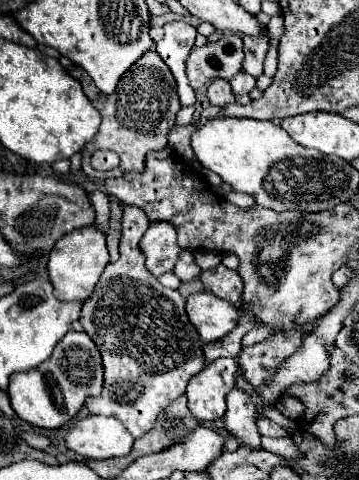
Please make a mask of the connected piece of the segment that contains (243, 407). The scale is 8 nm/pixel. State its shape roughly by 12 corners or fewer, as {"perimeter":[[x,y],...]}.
{"perimeter":[[234,387],[226,395],[226,431],[260,447],[254,403]]}

